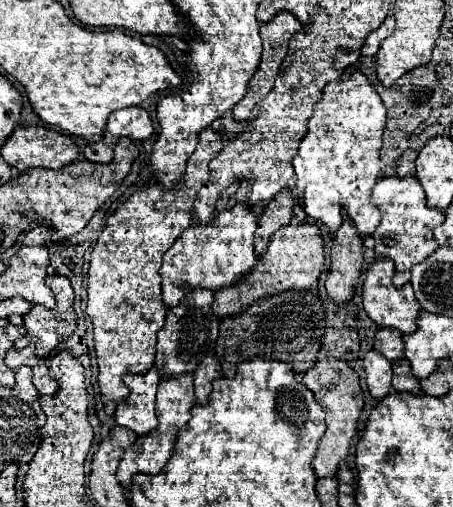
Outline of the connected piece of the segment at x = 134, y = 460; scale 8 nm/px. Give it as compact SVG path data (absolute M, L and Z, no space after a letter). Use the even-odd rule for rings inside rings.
M184 374L184 376L176 376L176 380L168 378L162 380L158 386L158 396L156 396L156 416L158 416L158 428L152 430L146 438L140 436L136 438L136 442L132 444L132 448L128 448L120 460L116 478L122 484L122 488L130 488L132 486L132 476L134 474L160 474L164 464L168 462L168 458L174 452L174 444L178 440L178 432L180 428L190 420L190 410L194 406L194 386L192 386L192 376Z

